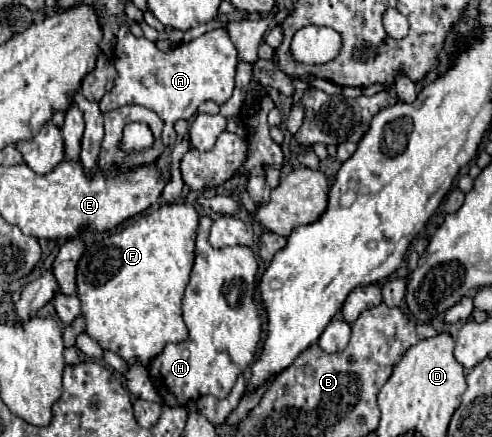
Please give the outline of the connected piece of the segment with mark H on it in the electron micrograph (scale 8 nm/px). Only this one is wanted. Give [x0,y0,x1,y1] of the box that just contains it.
[148,216,262,406]

